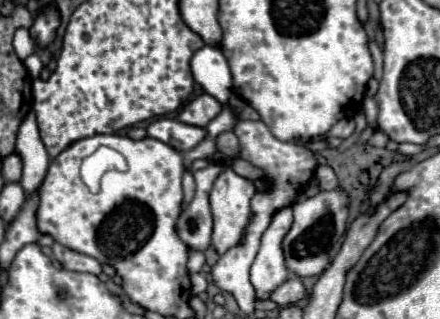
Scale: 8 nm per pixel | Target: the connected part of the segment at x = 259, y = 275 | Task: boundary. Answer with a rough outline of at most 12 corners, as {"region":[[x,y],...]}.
{"region":[[292,208],[274,214],[250,270],[256,296],[268,300],[286,278],[280,242]]}

